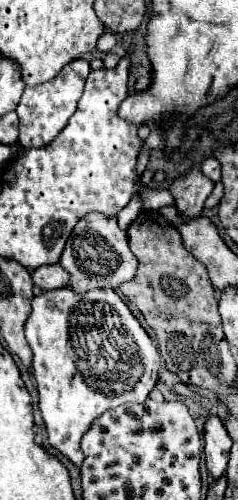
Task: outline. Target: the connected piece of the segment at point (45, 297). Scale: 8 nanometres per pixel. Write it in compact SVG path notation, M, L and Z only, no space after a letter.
M61 288L35 296L25 336L33 350L33 376L39 386L47 442L81 468L79 442L93 422L105 410L125 402L145 402L155 388L161 366L159 350L123 298L109 288L85 294Z

